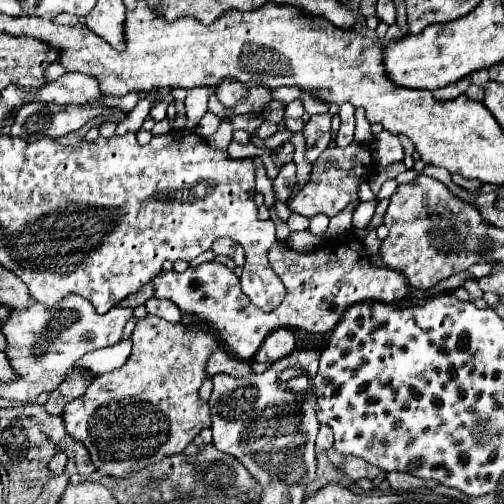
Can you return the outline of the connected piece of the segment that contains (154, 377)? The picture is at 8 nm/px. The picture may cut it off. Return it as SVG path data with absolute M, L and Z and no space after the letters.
M153 315L137 321L131 337L133 353L129 361L121 369L97 377L85 395L67 403L63 411L67 431L89 449L93 465L111 477L129 477L147 465L181 453L211 421L209 403L199 397L199 387L207 379L205 361L209 353L219 347L217 339L205 331L193 331L183 323L169 323Z

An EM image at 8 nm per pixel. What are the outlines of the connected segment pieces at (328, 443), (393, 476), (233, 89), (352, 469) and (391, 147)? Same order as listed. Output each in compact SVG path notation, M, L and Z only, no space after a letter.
M321 425L319 435L317 435L317 449L327 451L331 447L333 447L333 431L327 425Z
M401 471L387 473L387 481L389 481L391 489L395 489L395 491L413 491L417 487L423 487L423 479L417 479L413 475L401 473Z
M223 81L221 85L217 85L217 99L225 107L233 107L245 95L247 95L247 87L237 81Z
M345 457L345 465L341 467L341 471L345 471L353 481L367 477L367 479L375 479L379 473L383 473L381 469L377 469L375 465L369 465L367 461L359 459L359 457Z
M385 129L375 137L375 143L371 145L371 151L373 151L375 163L381 165L381 167L389 167L393 163L399 163L405 157L399 137L385 131Z

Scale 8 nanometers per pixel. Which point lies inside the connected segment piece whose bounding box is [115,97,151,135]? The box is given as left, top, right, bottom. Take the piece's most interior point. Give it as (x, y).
(136, 117)

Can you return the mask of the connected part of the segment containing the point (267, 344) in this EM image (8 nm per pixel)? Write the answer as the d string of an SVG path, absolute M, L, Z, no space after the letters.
M281 329L281 331L269 335L263 341L261 349L255 353L253 359L257 363L273 363L273 361L289 355L293 349L295 349L295 337L293 337L293 333L289 329L287 331Z

